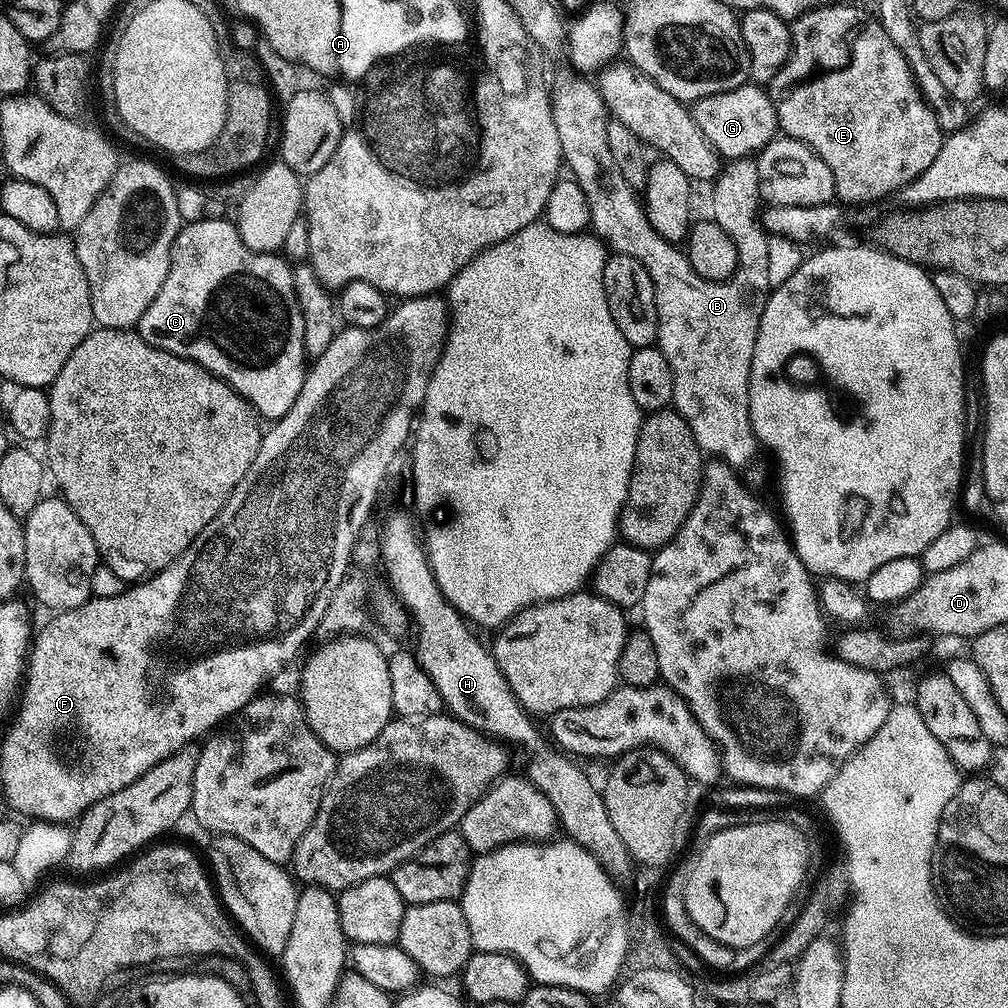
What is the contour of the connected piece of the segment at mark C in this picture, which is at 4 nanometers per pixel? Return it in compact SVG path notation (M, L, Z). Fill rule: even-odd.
M216 219L199 220L181 227L172 243L166 282L162 282L158 298L146 306L138 331L150 346L193 360L219 380L224 380L265 421L275 422L294 406L306 375L302 312L294 294L293 265L275 252L250 250L231 219Z

